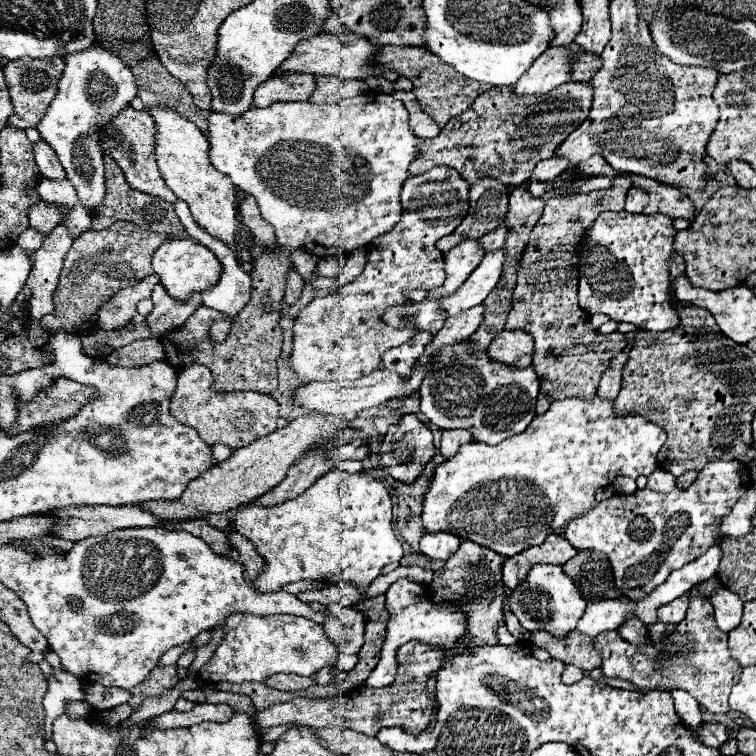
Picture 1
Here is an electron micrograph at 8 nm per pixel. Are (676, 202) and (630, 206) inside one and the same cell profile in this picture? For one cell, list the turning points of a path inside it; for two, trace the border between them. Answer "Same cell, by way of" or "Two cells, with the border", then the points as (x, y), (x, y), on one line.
Two cells, with the border (632, 187), (636, 186), (637, 188), (640, 188), (647, 195), (648, 202), (647, 205), (643, 208), (642, 213)

